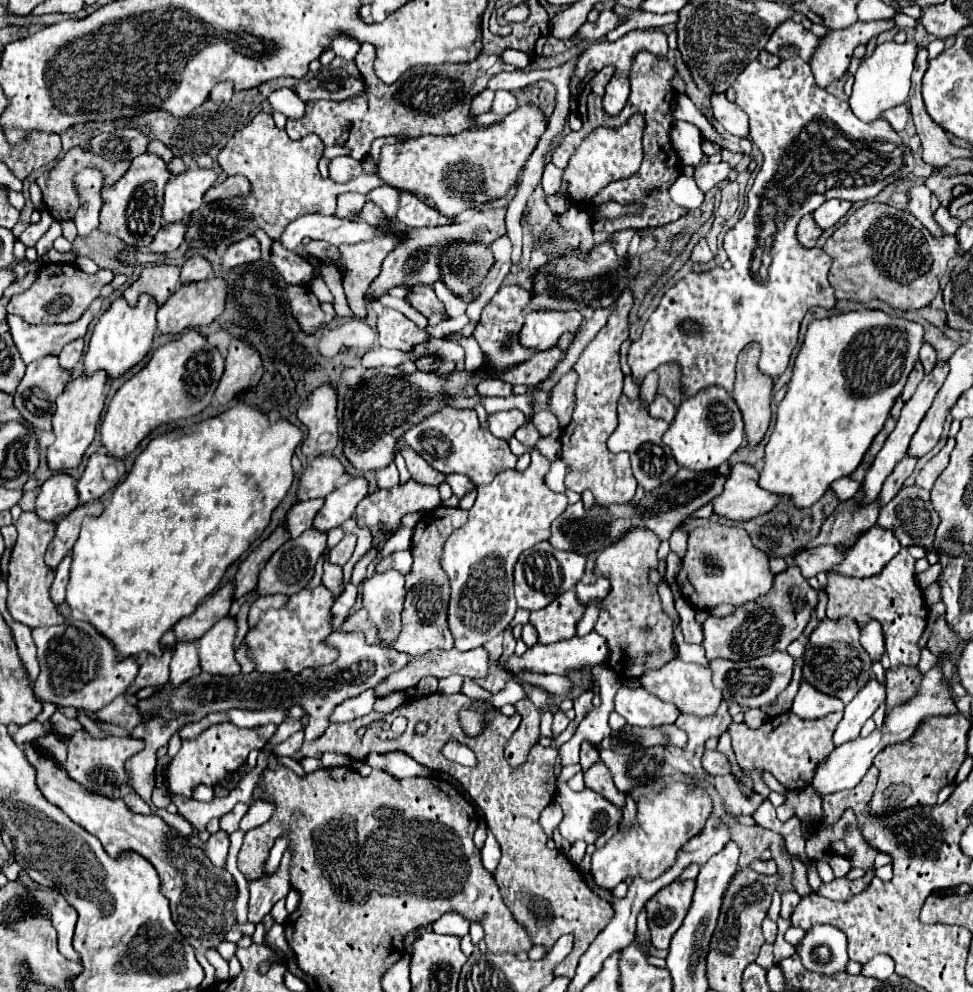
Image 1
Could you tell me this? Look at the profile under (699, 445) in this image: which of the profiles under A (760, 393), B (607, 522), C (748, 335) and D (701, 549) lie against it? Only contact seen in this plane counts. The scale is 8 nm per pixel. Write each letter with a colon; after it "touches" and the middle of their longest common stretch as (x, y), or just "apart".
A: touches (741, 415)
B: touches (704, 470)
C: touches (706, 388)
D: apart

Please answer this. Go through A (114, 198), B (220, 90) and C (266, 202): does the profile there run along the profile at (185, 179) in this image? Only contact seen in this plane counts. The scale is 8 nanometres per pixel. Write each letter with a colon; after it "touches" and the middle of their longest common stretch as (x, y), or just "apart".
A: touches (162, 199)
B: apart
C: touches (196, 209)

